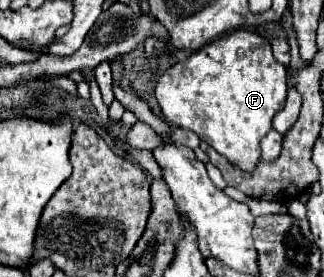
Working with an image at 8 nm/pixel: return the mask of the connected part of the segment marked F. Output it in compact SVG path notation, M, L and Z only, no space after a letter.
M235 30L193 52L187 60L173 64L159 78L155 96L163 116L173 126L195 132L203 142L211 144L229 162L233 162L245 172L251 172L261 158L261 138L271 130L273 116L285 106L287 68L273 58L271 44L263 36L249 30Z

